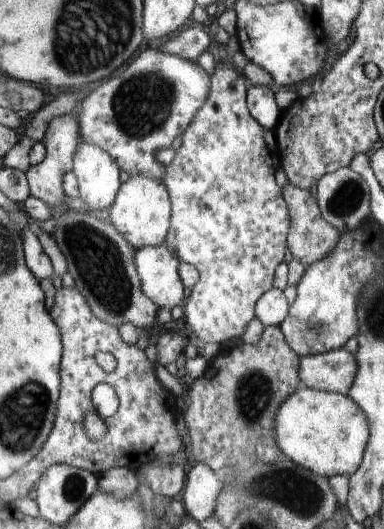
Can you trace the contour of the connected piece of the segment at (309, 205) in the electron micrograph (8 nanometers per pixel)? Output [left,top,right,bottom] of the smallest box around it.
[281,181,341,267]

